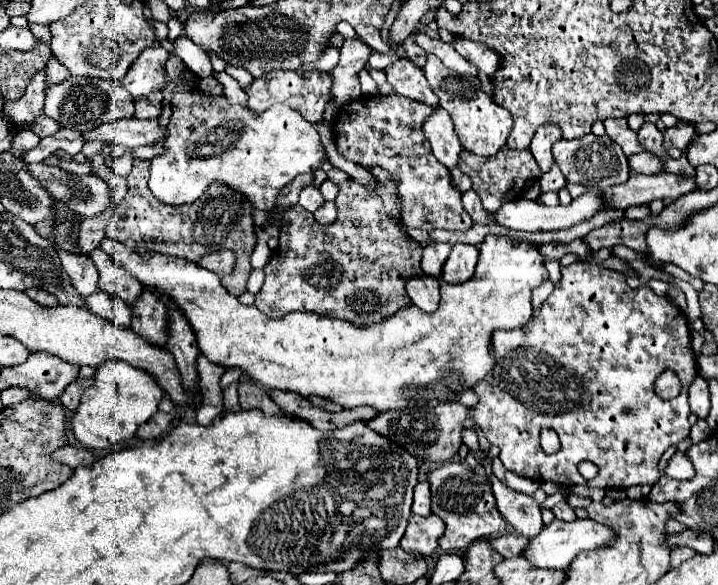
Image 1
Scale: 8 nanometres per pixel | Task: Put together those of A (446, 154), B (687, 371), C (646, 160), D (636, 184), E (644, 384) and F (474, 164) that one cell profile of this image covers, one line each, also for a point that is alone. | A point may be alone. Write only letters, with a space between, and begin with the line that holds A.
A
B E
C
D
F

